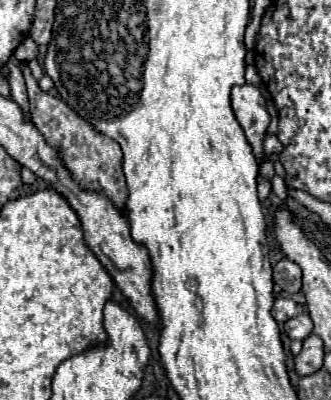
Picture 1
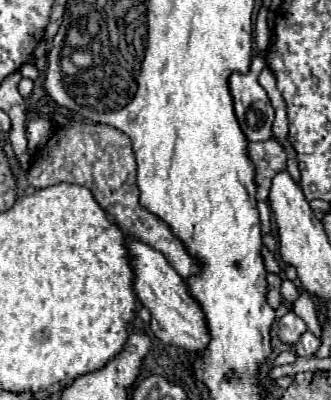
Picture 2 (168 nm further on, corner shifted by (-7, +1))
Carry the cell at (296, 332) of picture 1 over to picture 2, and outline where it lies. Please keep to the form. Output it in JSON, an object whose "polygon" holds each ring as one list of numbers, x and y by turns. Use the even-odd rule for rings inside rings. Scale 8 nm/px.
{"polygon":[[286,312,278,318,278,338,284,344,294,344,306,332,306,324,294,312]]}

